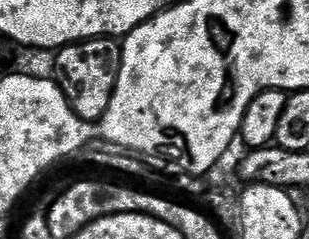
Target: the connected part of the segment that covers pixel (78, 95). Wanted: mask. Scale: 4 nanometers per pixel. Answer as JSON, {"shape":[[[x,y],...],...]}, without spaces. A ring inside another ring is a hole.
{"shape":[[[94,37],[91,41],[78,41],[75,45],[66,45],[57,50],[53,57],[53,80],[57,81],[58,86],[64,91],[74,114],[85,121],[97,123],[104,111],[108,111],[108,103],[112,103],[122,62],[121,44],[112,37]]]}

